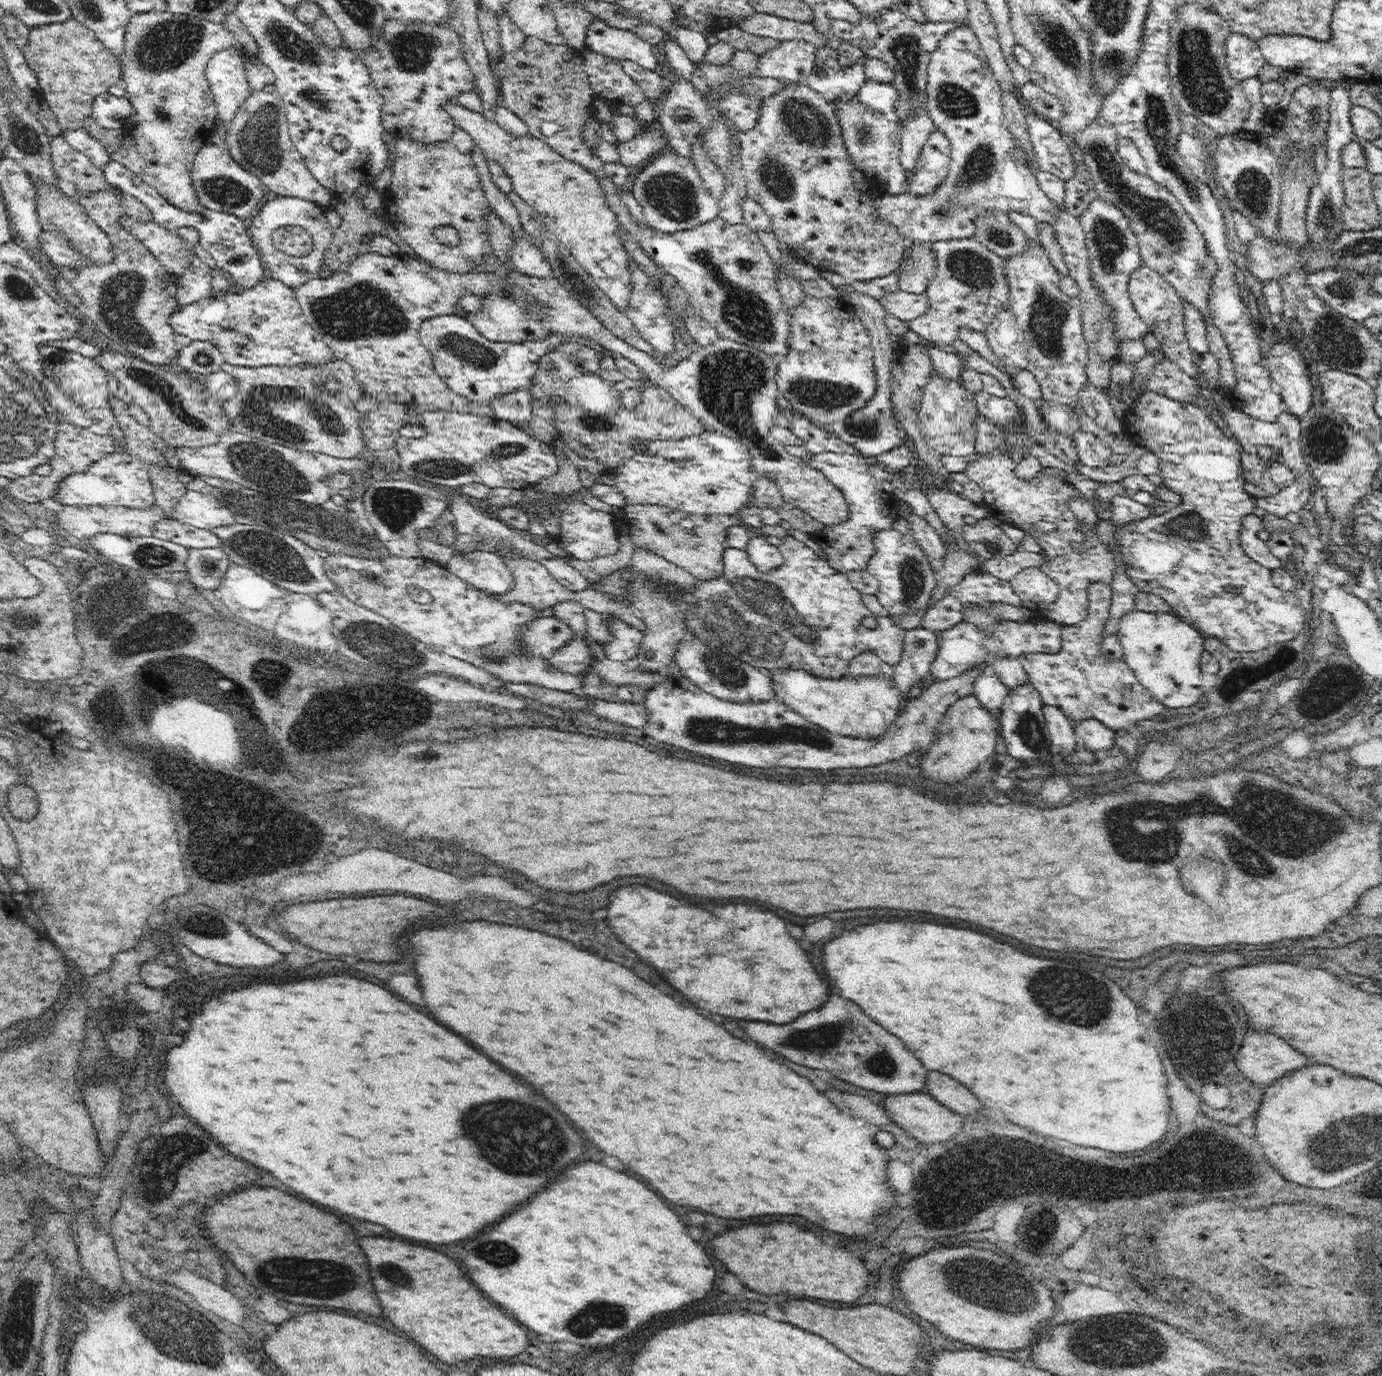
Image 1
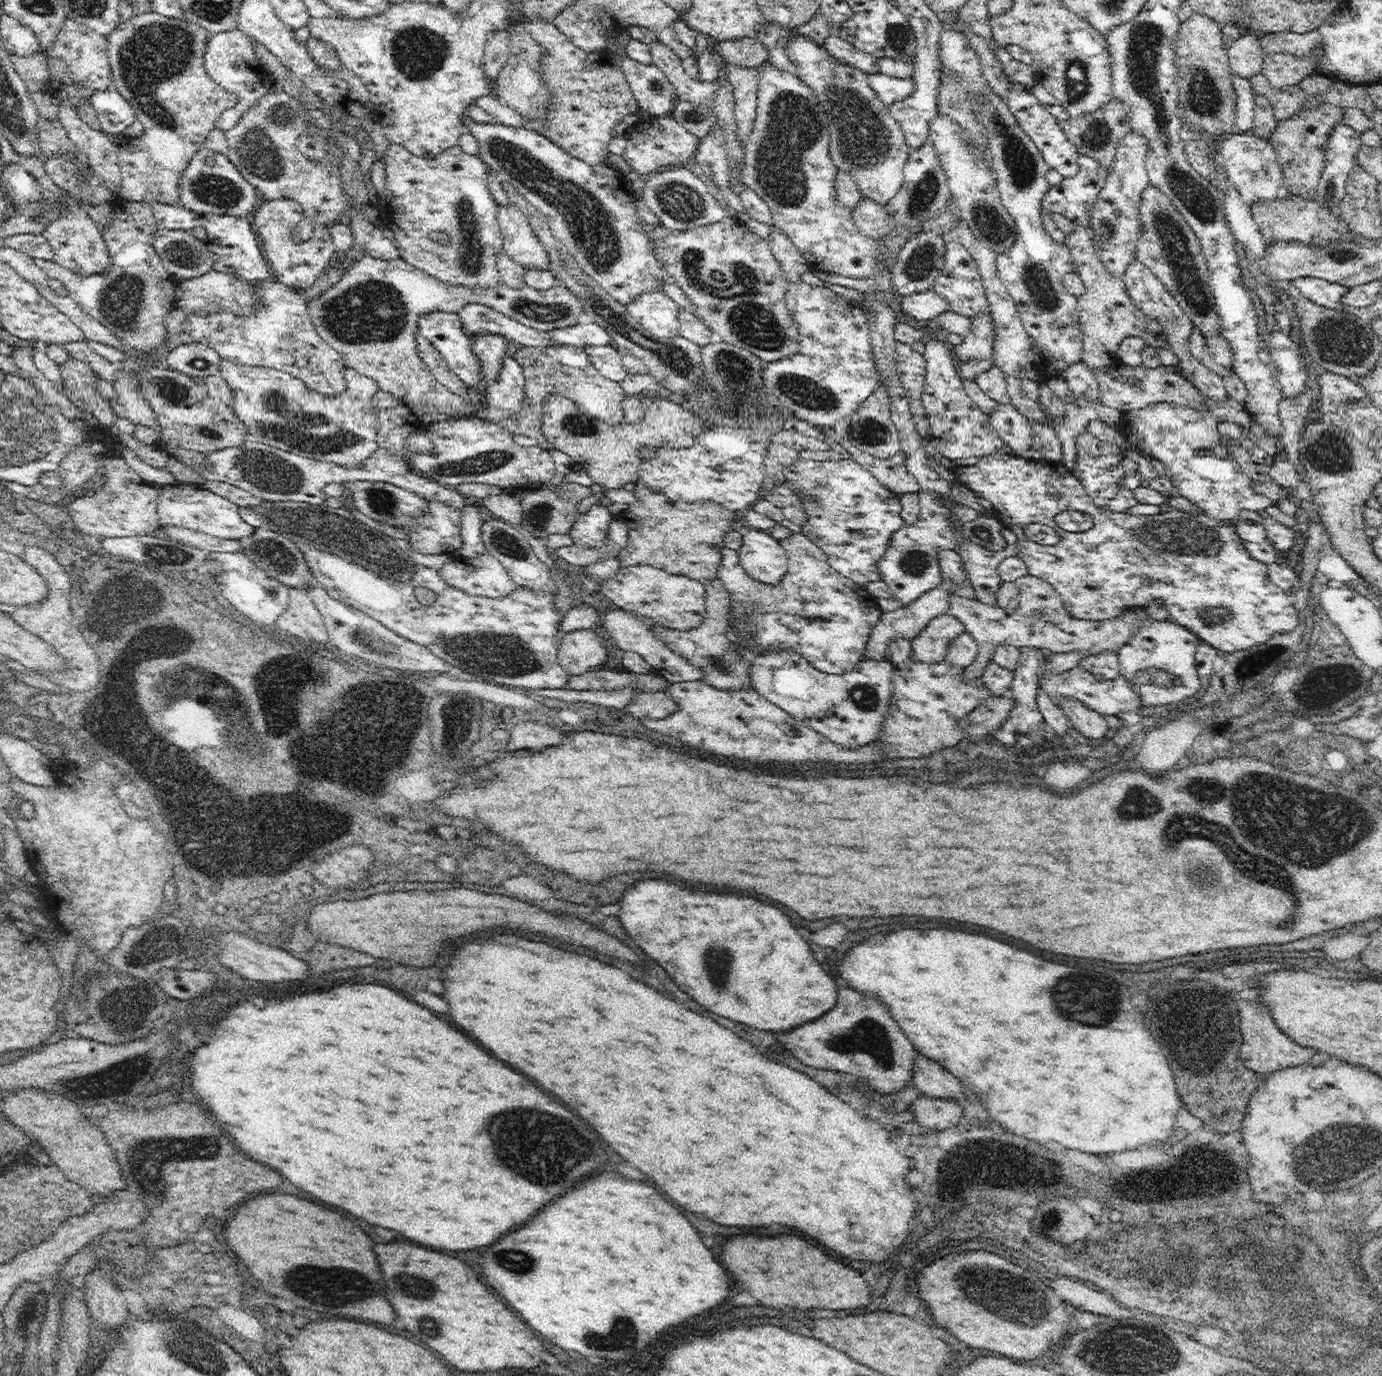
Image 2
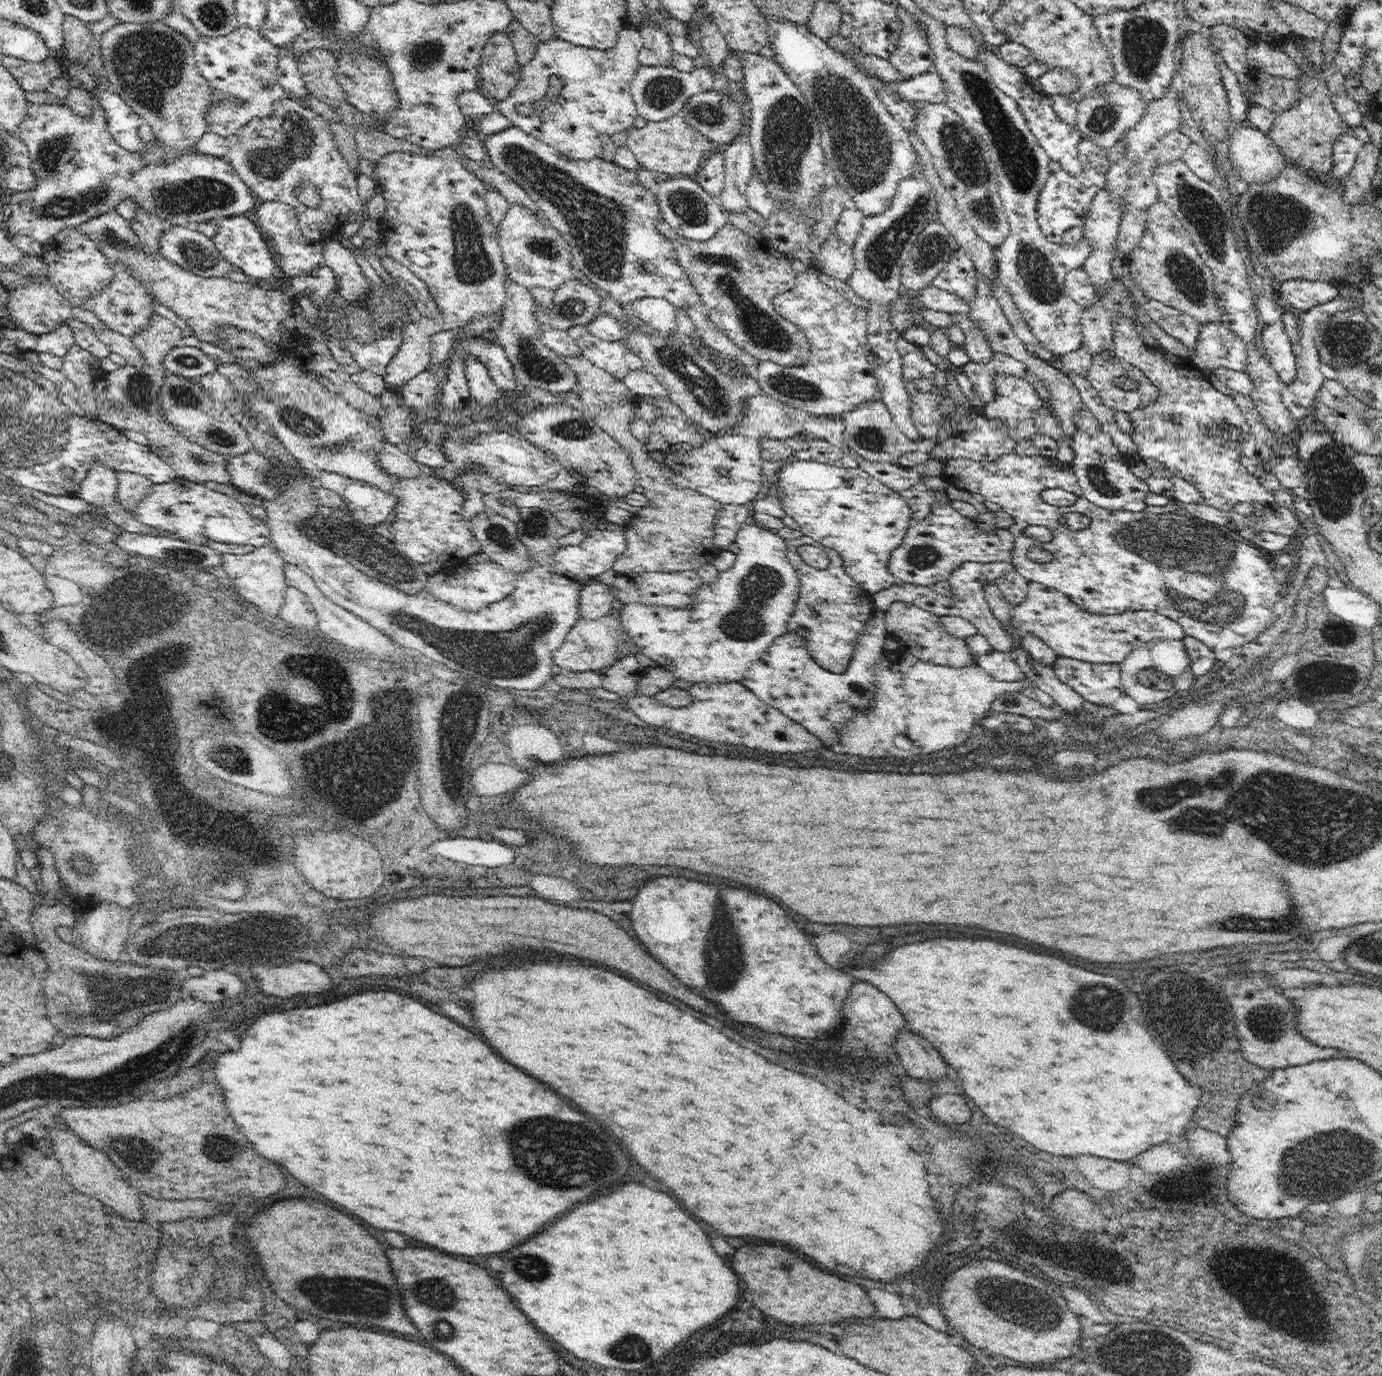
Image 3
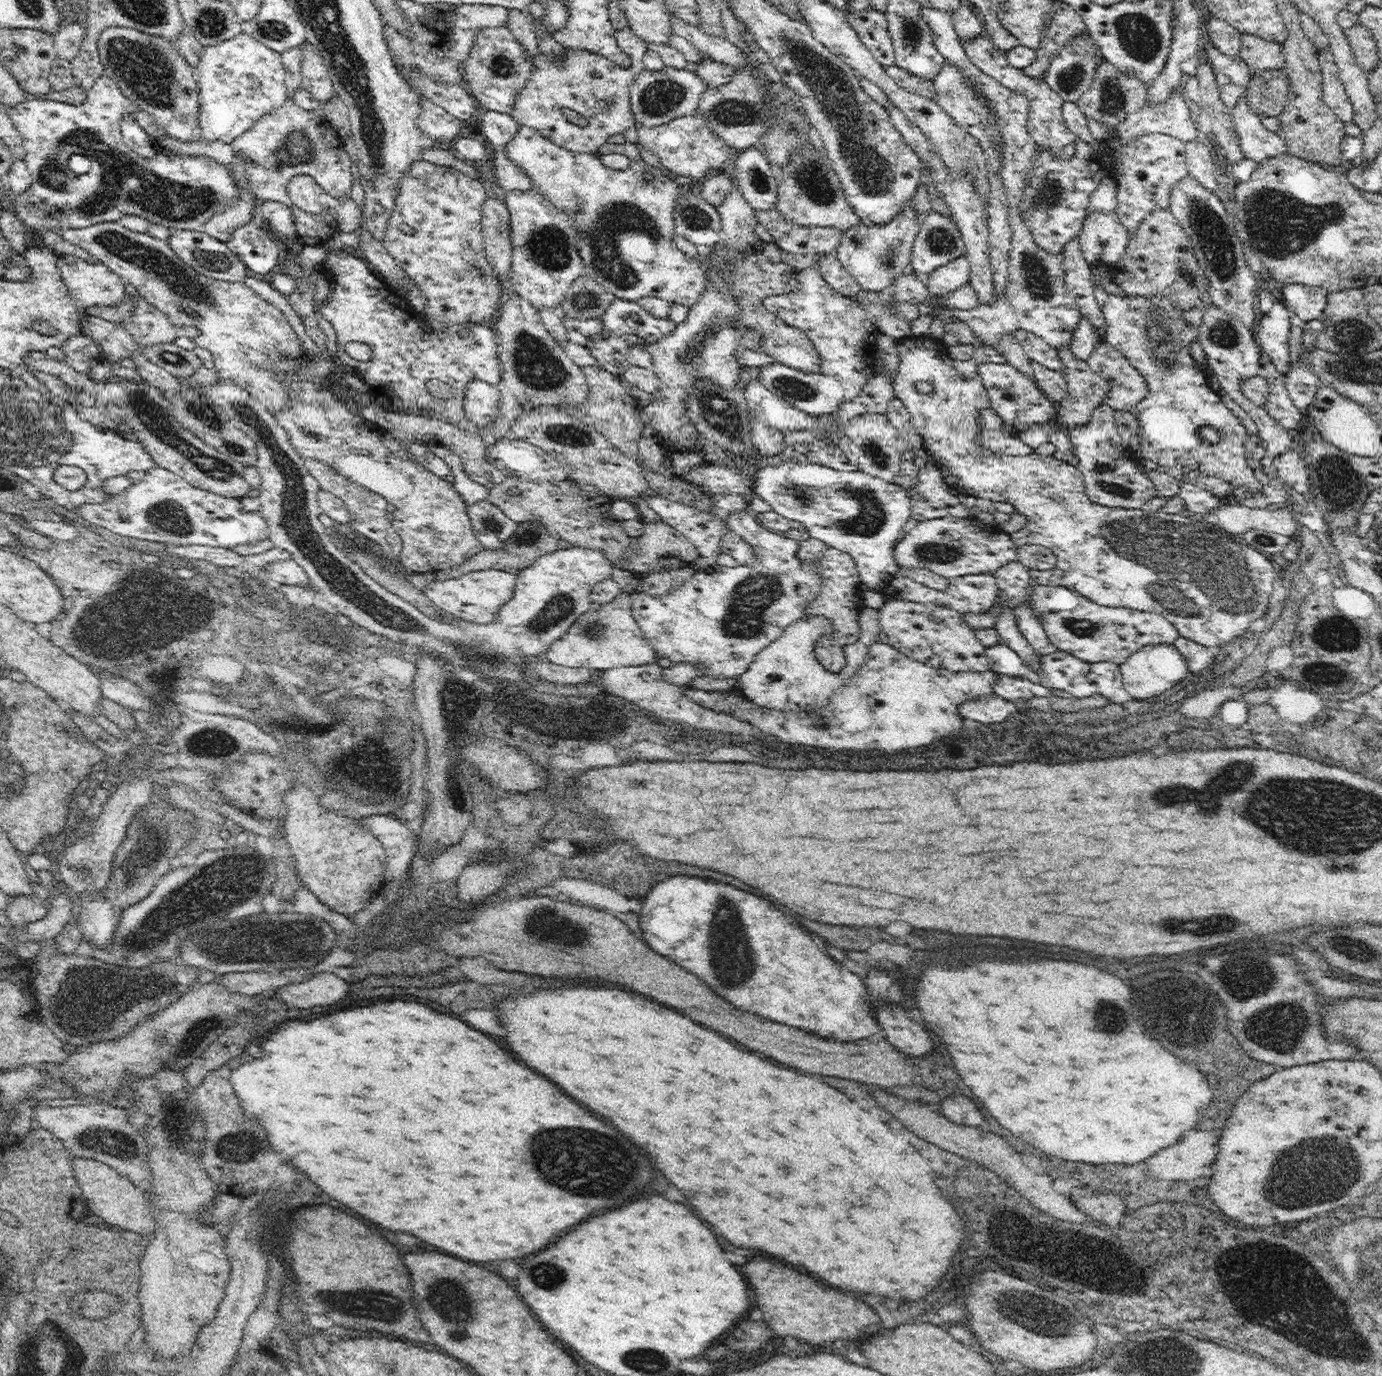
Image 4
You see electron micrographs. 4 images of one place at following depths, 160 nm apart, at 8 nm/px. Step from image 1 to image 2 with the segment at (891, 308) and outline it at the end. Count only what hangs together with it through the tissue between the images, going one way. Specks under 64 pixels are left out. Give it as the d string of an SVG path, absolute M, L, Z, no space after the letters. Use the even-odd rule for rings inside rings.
M934 288L904 297L902 302L902 311L918 320L929 321L950 310L950 301Z

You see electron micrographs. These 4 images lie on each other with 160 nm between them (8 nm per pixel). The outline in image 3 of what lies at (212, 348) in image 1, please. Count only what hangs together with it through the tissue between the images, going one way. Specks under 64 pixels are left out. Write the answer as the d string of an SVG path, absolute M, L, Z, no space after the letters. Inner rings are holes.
M181 343L162 356L162 368L172 375L182 375L197 381L199 377L214 371L215 362L198 347Z

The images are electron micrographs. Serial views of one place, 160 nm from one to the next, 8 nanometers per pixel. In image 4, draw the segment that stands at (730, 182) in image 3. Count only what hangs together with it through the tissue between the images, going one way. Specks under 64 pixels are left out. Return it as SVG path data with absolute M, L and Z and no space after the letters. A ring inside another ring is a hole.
M734 185L732 194L726 198L726 202L717 208L721 218L721 240L714 244L711 248L703 251L704 257L700 258L702 269L706 275L706 284L702 294L698 296L698 300L688 307L686 318L682 322L676 323L672 332L664 336L660 336L658 340L645 345L645 349L650 353L650 368L654 372L654 376L658 379L656 392L652 394L650 404L646 406L638 406L637 414L645 428L652 426L655 430L660 443L672 452L690 452L696 451L705 454L704 446L702 446L701 432L691 421L690 409L688 409L688 401L692 395L699 389L700 383L708 383L714 385L714 388L722 389L722 392L740 391L741 372L743 366L738 362L736 352L740 350L740 339L746 328L742 320L742 306L738 302L731 285L731 275L736 272L736 264L746 260L752 253L759 252L759 246L762 241L756 235L756 217L752 213L752 207L745 202L740 190Z

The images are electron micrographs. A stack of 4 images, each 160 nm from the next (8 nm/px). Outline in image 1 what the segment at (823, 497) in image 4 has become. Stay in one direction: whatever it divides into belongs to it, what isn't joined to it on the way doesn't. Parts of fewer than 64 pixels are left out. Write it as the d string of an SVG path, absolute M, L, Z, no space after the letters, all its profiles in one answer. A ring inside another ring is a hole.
M824 451L819 455L812 455L806 459L806 463L822 474L822 477L826 477L826 481L830 482L838 493L842 493L848 509L848 518L844 522L822 523L818 530L808 533L808 537L820 545L826 562L839 573L849 575L867 572L869 562L876 552L873 538L883 530L894 528L900 500L886 492L882 484L868 472L868 459L861 453L849 455Z

